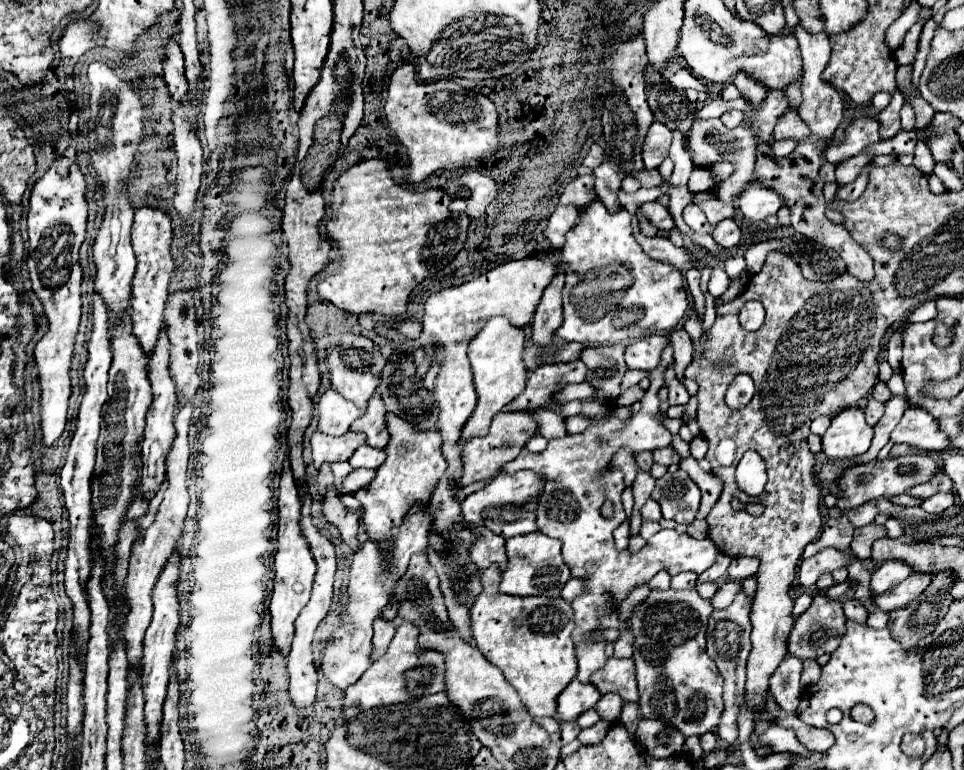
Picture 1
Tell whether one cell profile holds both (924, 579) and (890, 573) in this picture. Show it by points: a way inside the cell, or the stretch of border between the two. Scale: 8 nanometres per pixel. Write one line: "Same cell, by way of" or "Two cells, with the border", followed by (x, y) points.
Two cells, with the border (872, 592), (882, 595), (884, 592), (890, 591), (890, 588), (906, 580), (915, 571)

